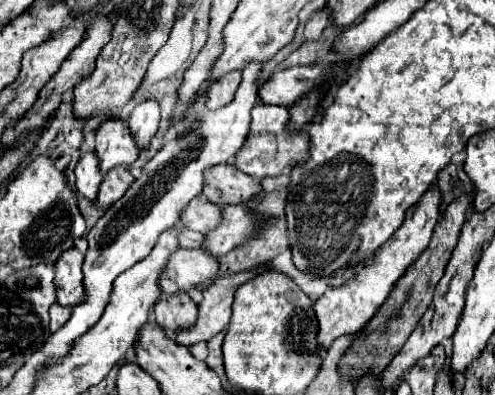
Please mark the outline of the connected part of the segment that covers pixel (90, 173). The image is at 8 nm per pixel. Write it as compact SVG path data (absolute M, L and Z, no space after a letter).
M89 153L89 155L79 159L79 163L75 167L75 177L77 177L77 193L83 199L93 203L97 199L97 189L103 181L103 177L99 173L99 161L97 161L95 153Z

